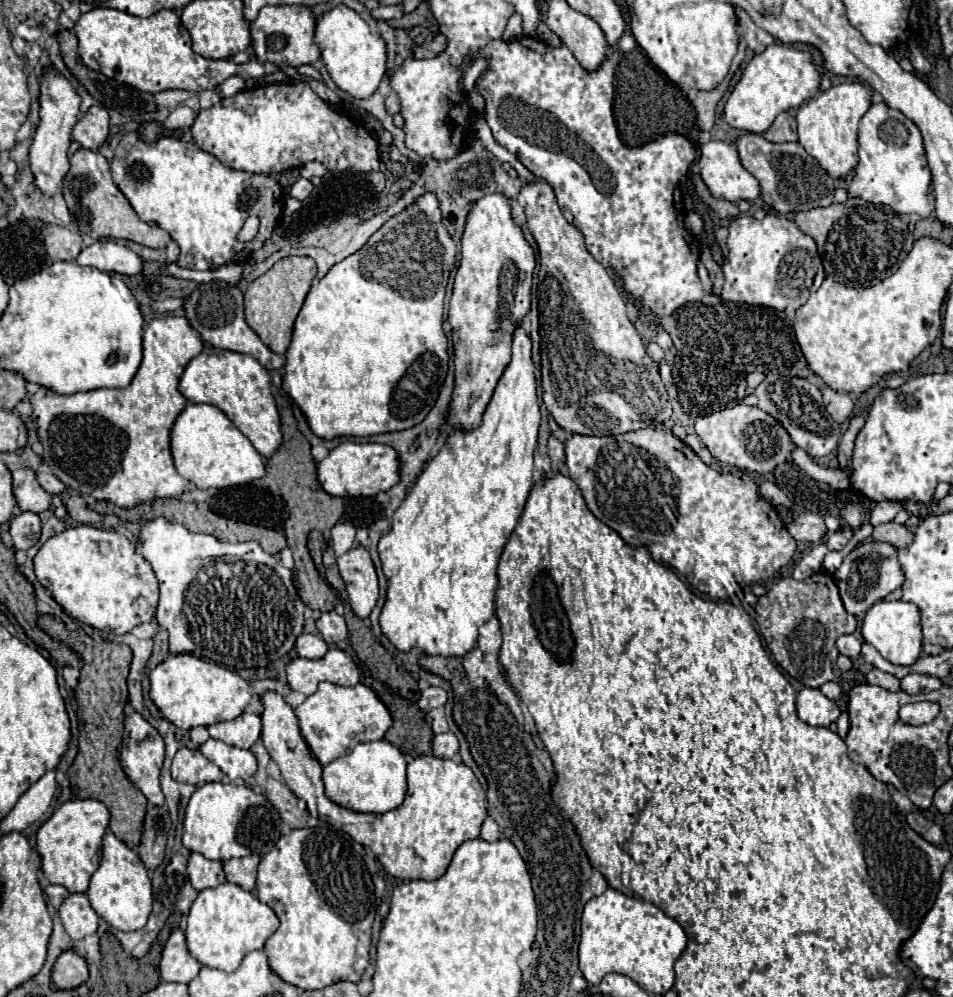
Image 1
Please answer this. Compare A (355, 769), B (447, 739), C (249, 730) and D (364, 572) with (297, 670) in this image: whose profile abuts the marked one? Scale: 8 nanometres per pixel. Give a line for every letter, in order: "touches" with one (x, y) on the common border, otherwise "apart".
A: apart
B: apart
C: apart
D: apart

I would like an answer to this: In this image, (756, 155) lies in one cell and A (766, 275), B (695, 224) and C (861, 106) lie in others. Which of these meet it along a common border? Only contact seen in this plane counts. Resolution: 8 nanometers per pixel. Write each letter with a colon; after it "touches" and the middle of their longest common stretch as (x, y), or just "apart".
A: touches (781, 213)
B: apart
C: touches (815, 160)

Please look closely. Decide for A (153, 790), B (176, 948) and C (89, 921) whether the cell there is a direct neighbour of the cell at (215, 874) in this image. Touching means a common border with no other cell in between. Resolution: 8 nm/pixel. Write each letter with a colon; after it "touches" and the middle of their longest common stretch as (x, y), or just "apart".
A: apart
B: apart
C: apart

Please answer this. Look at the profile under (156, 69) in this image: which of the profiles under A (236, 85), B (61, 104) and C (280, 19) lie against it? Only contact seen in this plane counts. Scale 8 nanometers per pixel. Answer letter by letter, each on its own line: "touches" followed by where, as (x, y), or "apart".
A: touches (230, 77)
B: apart
C: touches (259, 60)

